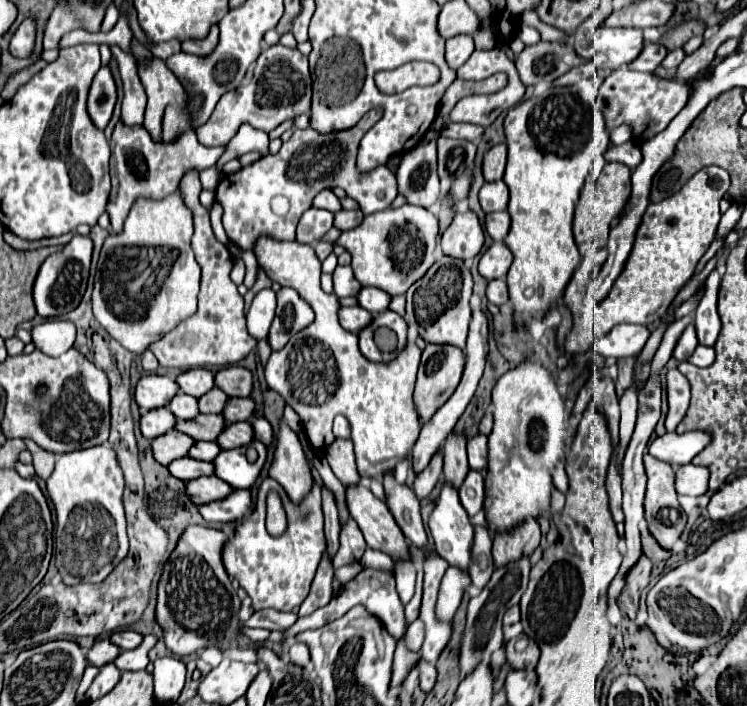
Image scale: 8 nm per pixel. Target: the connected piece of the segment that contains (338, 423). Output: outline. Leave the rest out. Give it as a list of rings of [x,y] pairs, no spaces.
[[[335,416],[335,422],[333,422],[333,434],[339,436],[339,438],[349,438],[351,434],[351,426],[347,424],[347,418],[345,416]]]

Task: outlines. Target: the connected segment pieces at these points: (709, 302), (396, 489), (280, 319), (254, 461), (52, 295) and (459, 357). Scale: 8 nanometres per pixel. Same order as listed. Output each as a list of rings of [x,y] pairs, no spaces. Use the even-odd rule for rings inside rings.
[[[713,270],[705,280],[705,294],[695,312],[697,338],[699,338],[699,344],[705,344],[705,346],[713,346],[721,330],[721,320],[717,314],[717,292],[719,292],[720,282],[719,270]]]
[[[387,474],[383,478],[383,486],[385,486],[385,494],[387,494],[387,506],[389,506],[391,514],[395,516],[399,528],[403,530],[405,538],[411,544],[415,544],[417,548],[427,550],[429,540],[427,540],[427,532],[425,532],[425,526],[421,520],[419,500],[415,498],[413,490],[397,484],[391,474]]]
[[[281,288],[277,292],[275,320],[269,330],[271,348],[283,348],[289,342],[289,338],[305,326],[309,326],[313,318],[315,314],[311,312],[311,306],[293,288]]]
[[[253,440],[241,448],[223,450],[213,460],[215,476],[229,482],[233,488],[251,488],[257,482],[265,462],[267,448],[259,440]],[[249,452],[253,452],[253,456],[249,456]]]
[[[75,234],[69,244],[57,254],[51,254],[35,280],[35,306],[37,314],[43,318],[55,318],[55,316],[65,316],[71,310],[79,306],[79,300],[83,298],[87,290],[87,280],[89,280],[89,268],[91,268],[91,254],[93,254],[93,242],[87,236]]]
[[[427,344],[425,346],[423,356],[421,356],[419,374],[417,374],[417,386],[415,386],[415,404],[417,404],[417,412],[423,424],[429,422],[431,416],[451,398],[451,392],[455,392],[463,376],[465,362],[467,362],[465,352],[451,344]]]

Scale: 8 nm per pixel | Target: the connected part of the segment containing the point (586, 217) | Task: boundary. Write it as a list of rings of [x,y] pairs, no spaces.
[[[619,162],[607,164],[601,178],[595,184],[595,200],[593,204],[579,202],[577,212],[575,212],[575,220],[573,220],[573,236],[577,244],[585,244],[591,242],[595,244],[595,248],[605,248],[607,246],[607,234],[609,234],[609,226],[615,218],[621,216],[627,200],[631,196],[631,168]]]

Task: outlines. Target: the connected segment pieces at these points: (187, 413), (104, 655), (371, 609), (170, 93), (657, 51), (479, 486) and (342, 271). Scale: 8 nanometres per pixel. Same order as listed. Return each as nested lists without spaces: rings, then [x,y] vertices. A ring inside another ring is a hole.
[[[177,394],[171,404],[169,410],[177,416],[177,420],[193,420],[195,416],[199,416],[199,406],[197,406],[197,398],[187,396],[187,394]]]
[[[101,640],[101,642],[97,642],[97,644],[89,650],[87,660],[89,660],[91,666],[101,668],[103,664],[113,662],[119,654],[121,654],[121,648],[119,648],[119,646],[111,644],[111,640]]]
[[[363,568],[353,580],[349,580],[347,584],[341,586],[339,594],[333,596],[331,602],[329,602],[327,606],[315,610],[313,614],[309,614],[309,616],[305,616],[305,618],[299,618],[299,620],[283,634],[283,638],[289,640],[289,638],[293,638],[295,634],[299,634],[299,632],[303,632],[303,630],[315,630],[315,628],[321,628],[321,626],[325,626],[325,624],[329,624],[329,622],[341,618],[345,612],[349,612],[353,606],[359,606],[359,604],[365,606],[369,614],[377,616],[377,618],[383,622],[383,626],[387,628],[387,632],[389,632],[395,640],[401,640],[401,638],[405,636],[405,632],[407,632],[407,618],[405,618],[405,614],[403,614],[403,602],[401,602],[399,594],[397,594],[395,574],[393,574],[391,570]]]
[[[153,56],[151,64],[143,64],[143,60],[137,58],[137,64],[139,64],[139,78],[143,80],[143,88],[149,96],[143,126],[149,130],[149,134],[155,140],[161,140],[163,110],[171,100],[177,100],[177,102],[183,100],[181,84],[161,58]]]
[[[647,44],[643,52],[631,62],[631,68],[639,72],[653,72],[661,64],[661,60],[667,56],[667,52],[669,50],[663,44]]]
[[[471,470],[467,474],[463,486],[459,488],[459,498],[461,498],[461,504],[469,516],[475,516],[477,512],[481,512],[483,498],[485,498],[485,484],[483,484],[481,472]]]
[[[337,266],[335,268],[335,272],[333,272],[333,292],[339,298],[357,296],[359,288],[361,288],[361,284],[355,280],[351,266]]]

